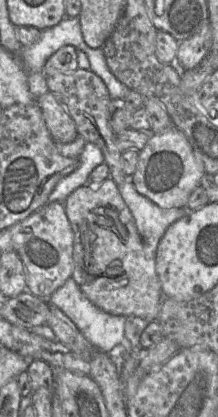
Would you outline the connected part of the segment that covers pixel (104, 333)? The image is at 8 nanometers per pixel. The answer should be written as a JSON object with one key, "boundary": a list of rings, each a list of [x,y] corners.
{"boundary":[[[70,277],[48,299],[49,303],[59,308],[76,325],[82,335],[96,348],[117,358],[116,353],[124,353],[127,349],[124,336],[126,317],[112,315],[96,307],[80,290],[75,280]]]}

